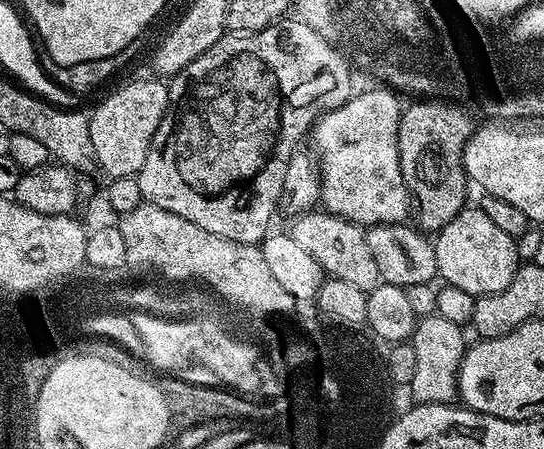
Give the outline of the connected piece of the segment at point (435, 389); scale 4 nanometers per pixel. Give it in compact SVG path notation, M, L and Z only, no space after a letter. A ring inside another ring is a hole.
M438 315L422 318L416 324L410 343L417 358L417 371L409 386L414 400L424 405L452 404L459 396L459 368L463 354L469 348L462 338L460 326Z

